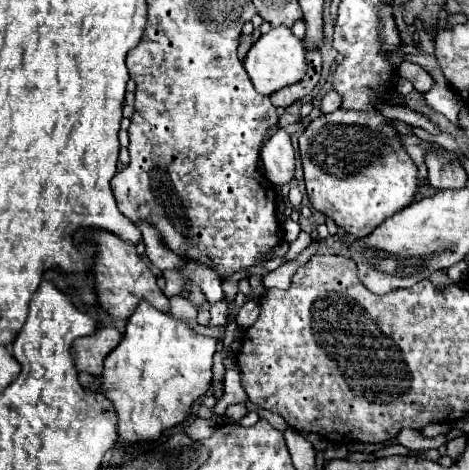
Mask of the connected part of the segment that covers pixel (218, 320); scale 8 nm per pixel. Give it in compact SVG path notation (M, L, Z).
M216 303L210 307L210 327L226 327L228 325L228 303Z

